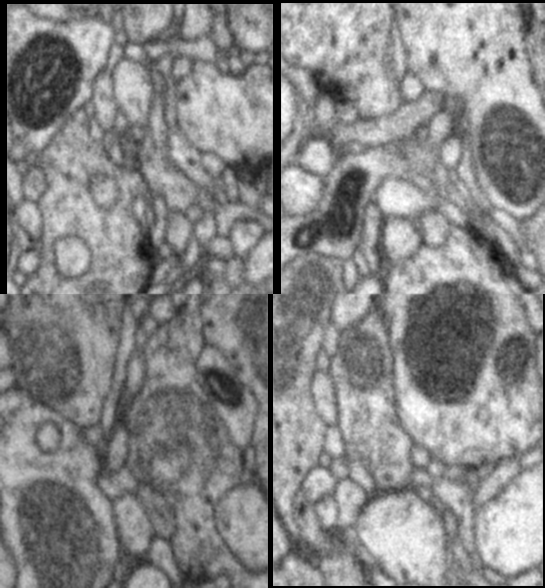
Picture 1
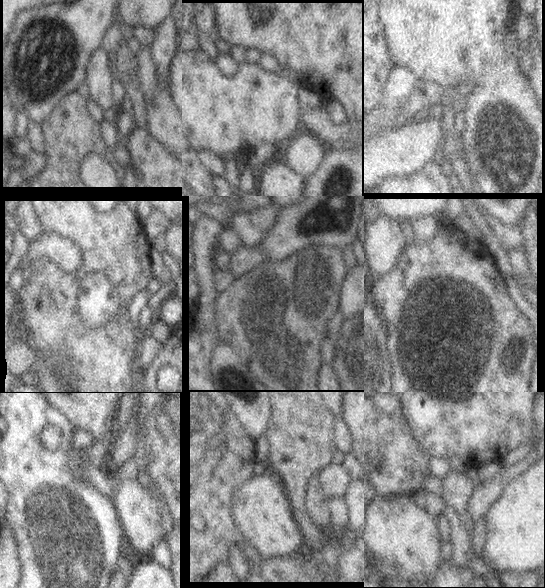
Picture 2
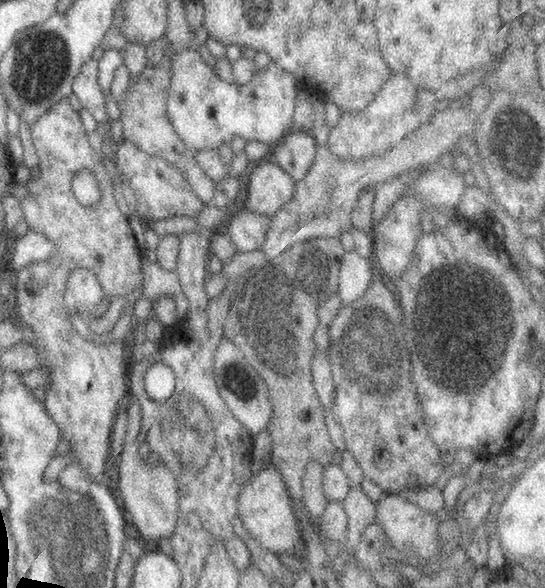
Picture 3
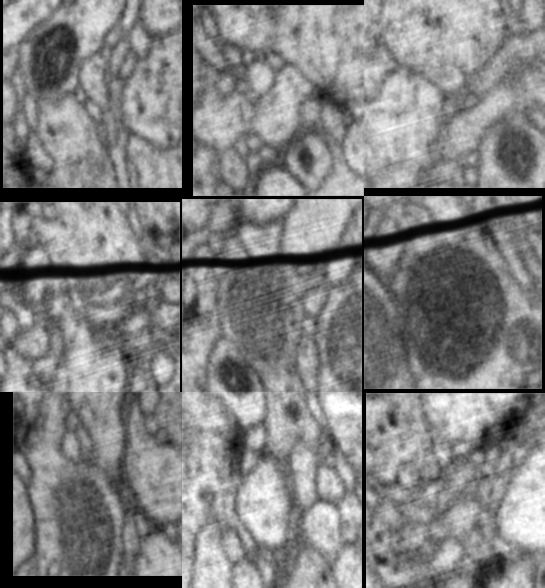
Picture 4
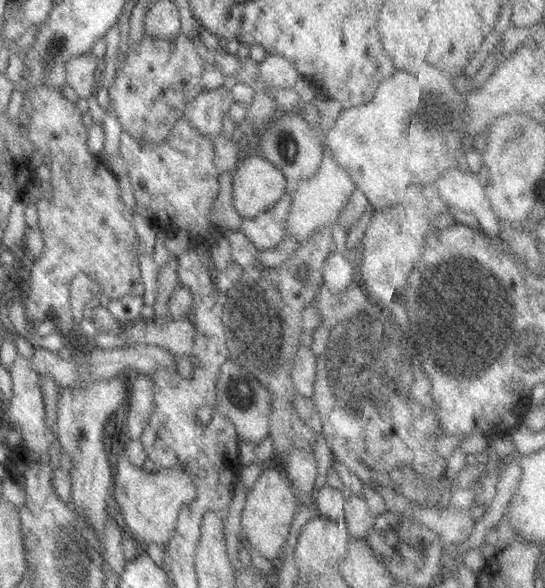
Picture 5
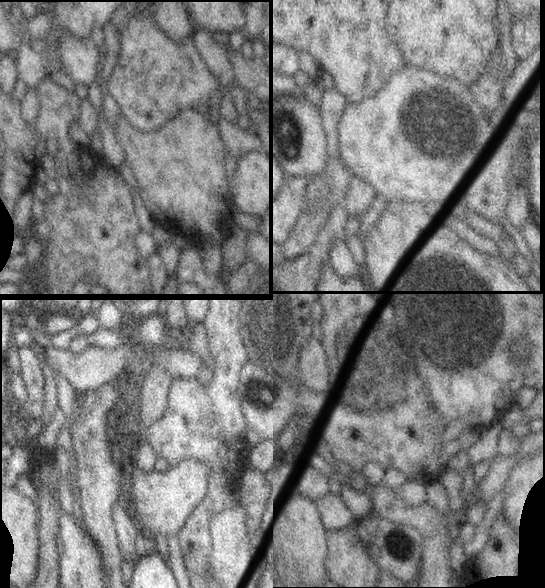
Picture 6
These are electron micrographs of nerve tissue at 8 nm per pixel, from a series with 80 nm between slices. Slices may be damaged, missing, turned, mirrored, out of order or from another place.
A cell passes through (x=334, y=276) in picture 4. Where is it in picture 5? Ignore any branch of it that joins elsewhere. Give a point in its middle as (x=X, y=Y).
(x=337, y=277)

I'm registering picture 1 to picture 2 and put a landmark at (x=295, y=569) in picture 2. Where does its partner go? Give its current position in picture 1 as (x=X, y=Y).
(x=284, y=573)

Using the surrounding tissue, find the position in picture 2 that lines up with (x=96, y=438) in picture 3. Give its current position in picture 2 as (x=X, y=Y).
(x=100, y=432)

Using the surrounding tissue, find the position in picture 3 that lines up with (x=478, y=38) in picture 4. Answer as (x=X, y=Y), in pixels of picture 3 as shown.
(x=470, y=40)

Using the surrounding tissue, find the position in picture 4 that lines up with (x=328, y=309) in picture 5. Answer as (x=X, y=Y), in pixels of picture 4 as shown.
(x=326, y=287)

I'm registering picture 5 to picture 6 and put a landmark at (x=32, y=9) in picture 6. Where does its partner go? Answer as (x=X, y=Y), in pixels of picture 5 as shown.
(x=30, y=14)

